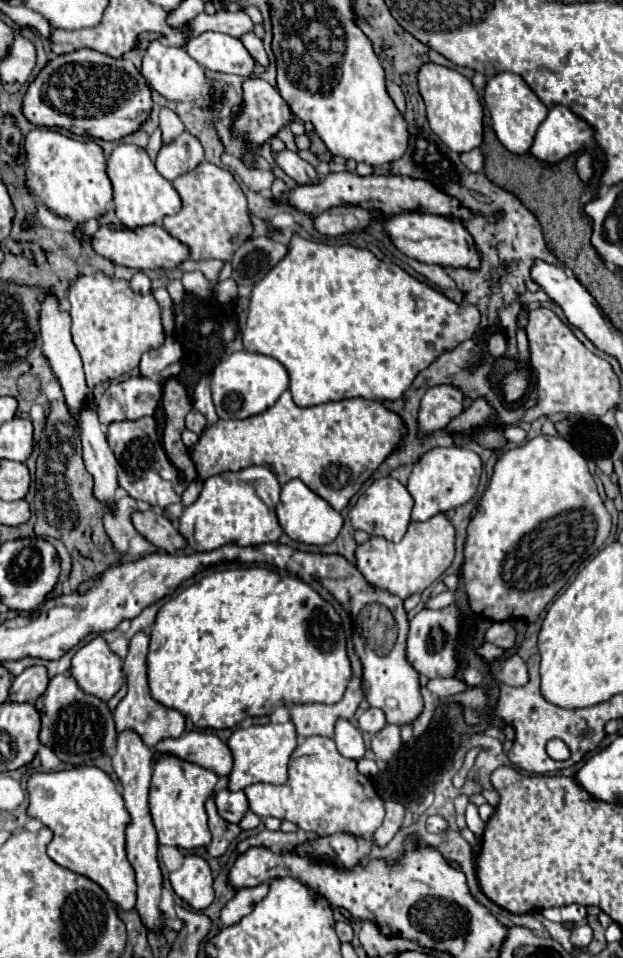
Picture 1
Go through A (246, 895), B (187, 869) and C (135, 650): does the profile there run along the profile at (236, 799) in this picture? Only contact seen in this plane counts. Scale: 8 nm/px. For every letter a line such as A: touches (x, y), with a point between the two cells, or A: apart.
A: apart
B: apart
C: apart

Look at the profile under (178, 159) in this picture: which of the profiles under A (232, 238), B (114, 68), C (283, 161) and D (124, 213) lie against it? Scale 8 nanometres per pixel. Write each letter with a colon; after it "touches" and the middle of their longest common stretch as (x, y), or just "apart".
A: touches (187, 171)
B: apart
C: apart
D: touches (160, 174)

